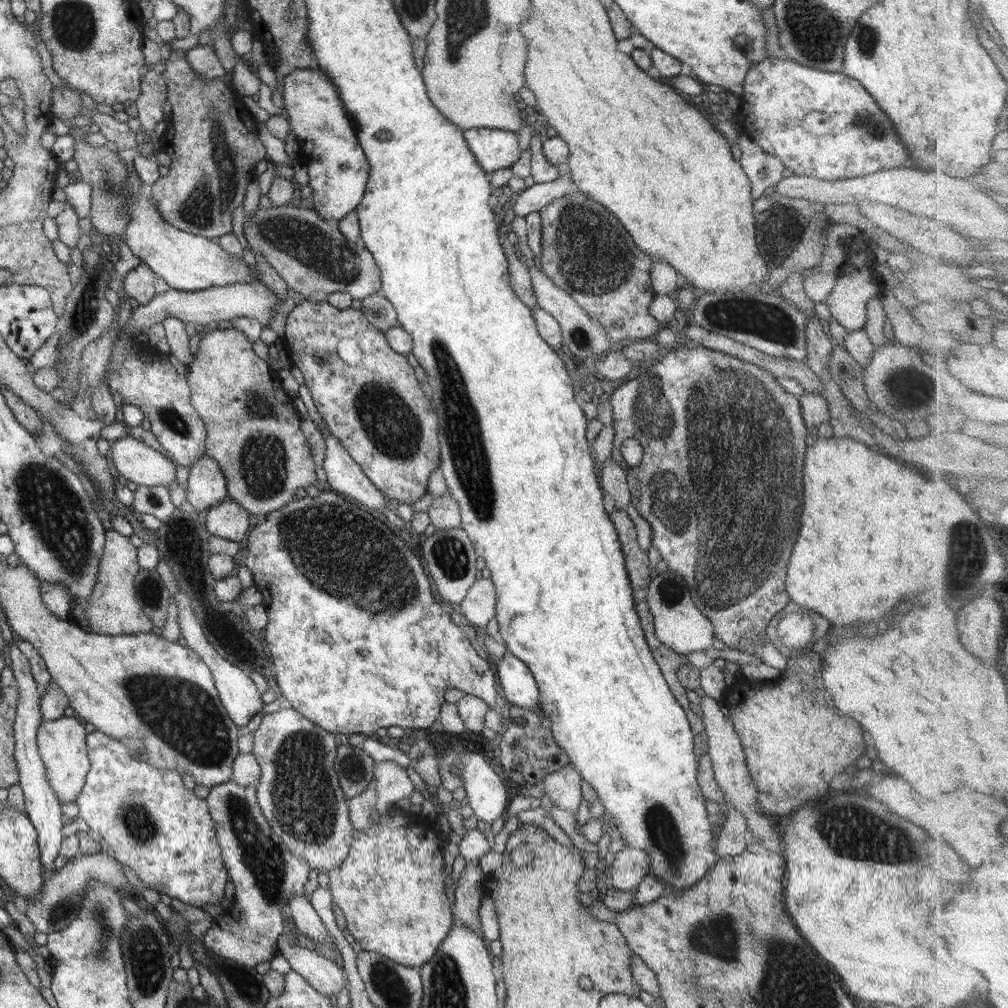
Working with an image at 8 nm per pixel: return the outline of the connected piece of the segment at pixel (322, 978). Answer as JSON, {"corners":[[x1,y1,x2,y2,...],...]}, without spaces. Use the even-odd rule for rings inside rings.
{"corners":[[287,933,278,937,276,945,291,971,300,975,319,994,333,999,346,987,346,978,335,959,319,956,315,950,299,948]]}

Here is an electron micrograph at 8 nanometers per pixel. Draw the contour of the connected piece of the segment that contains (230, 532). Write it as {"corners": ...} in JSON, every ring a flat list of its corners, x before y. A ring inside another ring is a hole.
{"corners":[[229,498,205,510,205,527,209,535,231,542,244,540,250,531,253,521,249,513,241,509]]}

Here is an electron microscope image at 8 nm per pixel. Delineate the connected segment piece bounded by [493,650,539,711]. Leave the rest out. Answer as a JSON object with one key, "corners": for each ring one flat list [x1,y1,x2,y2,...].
{"corners":[[505,651,500,661,493,665,497,672,499,686,503,689,507,702,519,708,538,708,538,688,530,670,509,651]]}

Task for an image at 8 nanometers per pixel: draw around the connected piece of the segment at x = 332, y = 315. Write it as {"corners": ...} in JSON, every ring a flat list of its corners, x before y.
{"corners":[[297,300,295,306,286,316,286,325,284,333,281,335,282,344,287,350,289,364,298,368,302,374,304,385,311,393,313,404,320,414,329,434,332,434,341,445,341,448,353,459,353,462,361,469,361,472,375,485,375,489,386,499,393,499,399,503,413,505,419,501,426,492,427,478,429,474,437,468,440,463,440,448,438,445,438,418,437,413,430,404,430,400,426,399,419,383,413,375,413,369,407,363,405,355,397,354,389,348,384,333,371,326,363,313,357,309,346,308,339,310,325,302,309,302,305,300]]}

